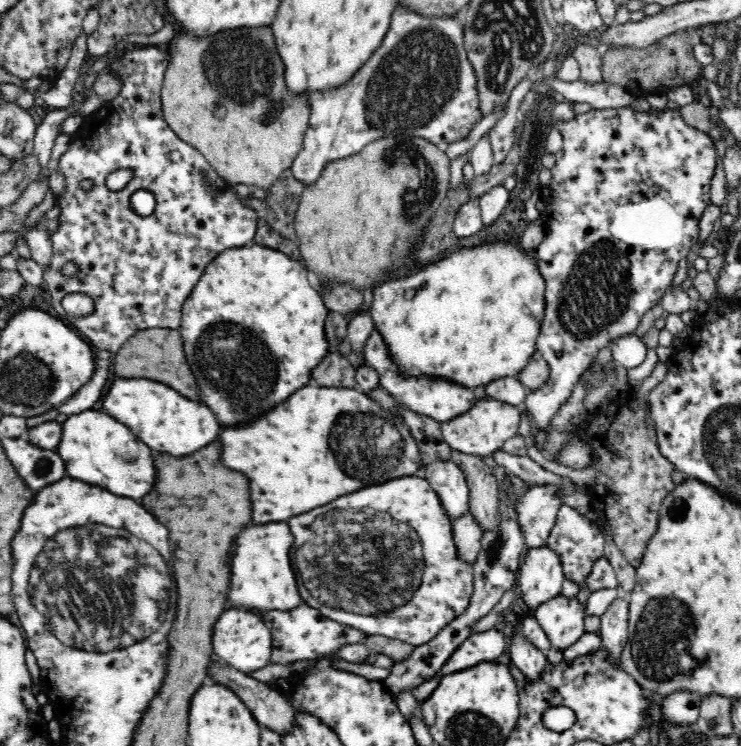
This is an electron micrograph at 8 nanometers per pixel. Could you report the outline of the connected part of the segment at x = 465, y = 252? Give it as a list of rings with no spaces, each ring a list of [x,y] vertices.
[[[511,240],[510,243],[480,245],[470,242],[459,246],[458,250],[454,251],[450,256],[435,260],[436,264],[432,264],[430,268],[427,266],[424,270],[418,270],[418,272],[414,272],[410,276],[400,276],[398,280],[396,280],[395,276],[390,276],[390,280],[377,285],[378,288],[374,290],[369,312],[374,321],[374,326],[382,335],[390,358],[397,366],[399,373],[406,378],[408,376],[413,376],[414,378],[440,378],[470,389],[480,388],[480,386],[485,387],[486,384],[490,384],[492,380],[498,380],[498,378],[506,378],[506,376],[516,377],[518,372],[528,364],[528,360],[532,358],[534,352],[537,351],[536,342],[538,334],[540,334],[546,308],[546,304],[544,304],[545,280],[538,270],[535,252],[531,252],[530,255],[533,256],[525,254],[521,244],[514,243],[514,240]]]

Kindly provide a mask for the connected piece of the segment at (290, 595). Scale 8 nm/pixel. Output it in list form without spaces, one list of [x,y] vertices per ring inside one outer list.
[[[288,524],[248,526],[236,543],[230,568],[230,590],[226,596],[230,608],[260,608],[260,610],[289,611],[302,604],[296,576],[290,564],[292,534]]]

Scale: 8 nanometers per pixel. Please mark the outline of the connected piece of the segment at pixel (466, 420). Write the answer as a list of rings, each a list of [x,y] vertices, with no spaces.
[[[491,396],[476,398],[474,404],[465,414],[440,423],[443,439],[454,449],[466,455],[476,457],[490,457],[502,448],[506,440],[516,436],[520,424],[520,409],[507,402],[496,400]]]

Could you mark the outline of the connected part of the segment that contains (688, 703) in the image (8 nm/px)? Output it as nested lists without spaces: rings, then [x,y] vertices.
[[[677,691],[664,698],[661,705],[661,718],[675,724],[686,726],[695,724],[699,717],[699,706],[702,699],[687,691]]]

